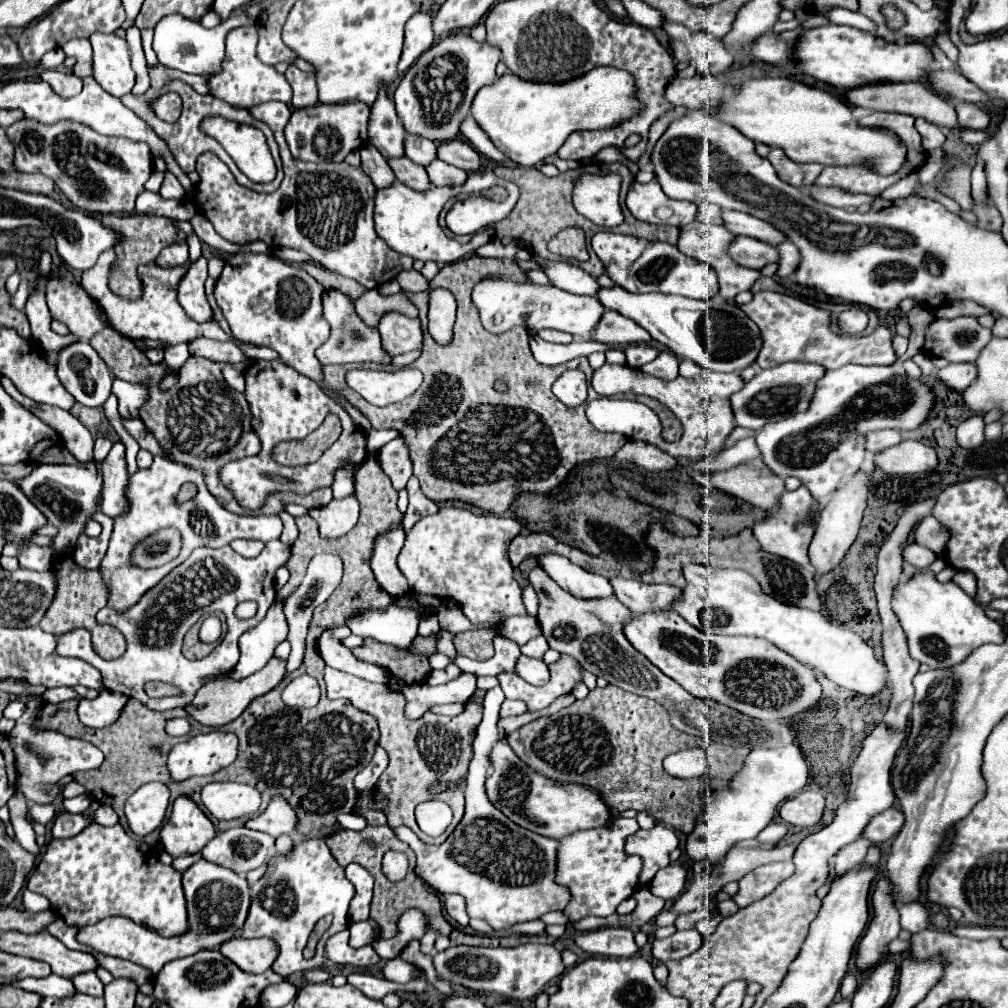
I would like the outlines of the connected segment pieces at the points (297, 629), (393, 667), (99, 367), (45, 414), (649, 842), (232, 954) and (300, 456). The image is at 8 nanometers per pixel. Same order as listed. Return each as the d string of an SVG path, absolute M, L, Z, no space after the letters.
M316 554L312 560L310 560L310 566L308 566L308 572L306 572L306 578L304 582L300 584L300 588L284 602L284 614L286 614L286 620L290 624L290 632L288 632L288 642L290 644L298 644L302 648L302 644L306 644L306 634L308 634L308 628L310 628L310 622L312 622L312 612L318 604L322 604L332 592L334 588L340 584L342 580L342 560L338 556L332 556L332 554Z
M418 634L410 650L398 650L393 646L384 646L371 638L365 638L363 644L352 649L352 652L359 660L378 664L390 670L394 676L404 676L406 684L418 684L424 682L424 678L432 672L432 668L426 664L427 657L436 652L434 644L435 636L422 637Z
M84 340L60 352L58 378L76 402L90 408L102 406L112 390L112 374L106 362Z
M20 394L20 398L16 398L16 402L24 404L26 408L30 408L48 426L52 424L52 428L60 434L64 446L68 448L68 452L76 460L80 460L80 462L92 460L94 438L78 418L74 418L70 412L66 412L66 410L62 410L58 406L42 406L42 404L26 398L24 394Z
M656 824L652 830L638 830L626 840L628 856L642 858L642 886L646 886L660 868L670 864L670 852L674 848L678 848L678 836L664 824Z
M236 936L224 942L220 946L220 952L244 972L258 974L258 972L266 972L274 964L280 950L276 948L276 940L268 940L268 938L244 940L242 936Z
M328 414L324 424L302 440L280 442L272 450L272 458L282 466L302 466L316 462L326 446L340 436L340 420L336 414Z

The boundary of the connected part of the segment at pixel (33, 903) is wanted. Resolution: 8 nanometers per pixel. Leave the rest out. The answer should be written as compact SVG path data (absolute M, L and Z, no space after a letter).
M22 890L22 904L28 912L40 912L40 910L50 910L50 902L44 900L44 896L34 894L30 890Z

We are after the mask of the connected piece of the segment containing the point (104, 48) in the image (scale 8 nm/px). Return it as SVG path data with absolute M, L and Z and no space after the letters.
M96 32L90 36L94 50L94 78L116 98L130 94L136 72L130 66L130 50L124 38Z

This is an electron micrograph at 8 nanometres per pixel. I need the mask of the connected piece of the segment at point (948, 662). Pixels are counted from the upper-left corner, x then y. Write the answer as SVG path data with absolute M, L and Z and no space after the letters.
M922 570L906 584L896 586L892 610L900 618L908 636L910 656L930 668L952 668L966 660L966 656L970 656L978 646L986 642L1004 642L1006 628L1002 624L990 620L984 614L984 608L978 606L958 584L942 584L928 570Z

